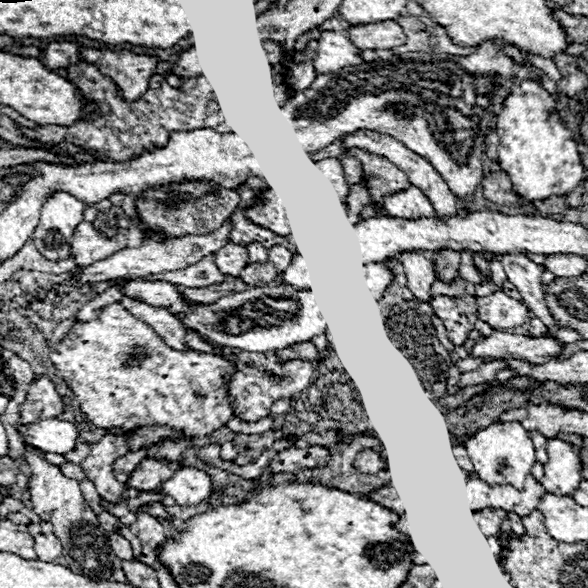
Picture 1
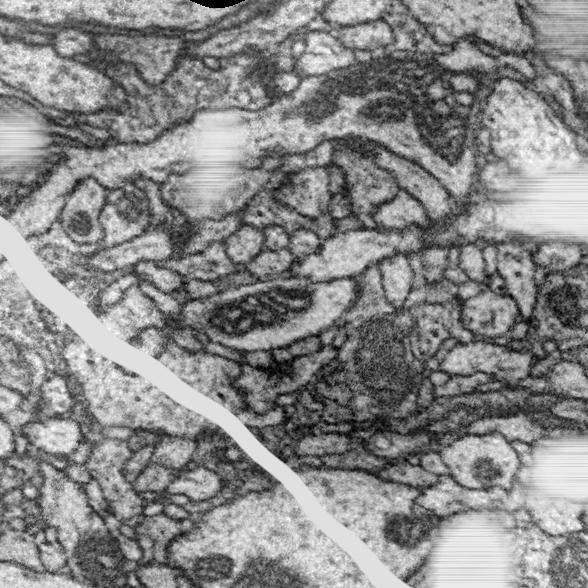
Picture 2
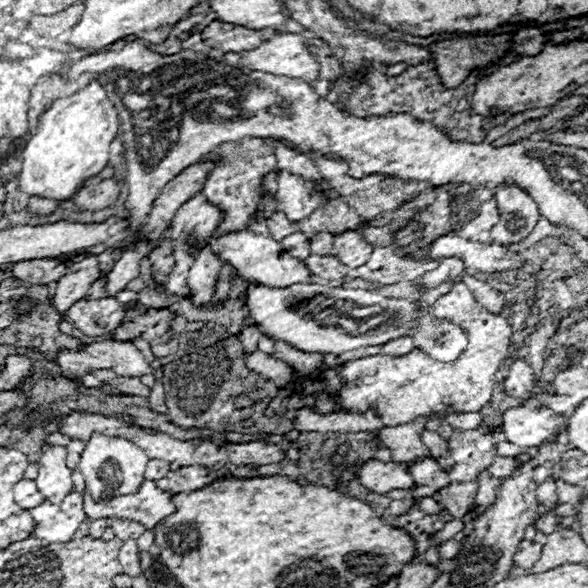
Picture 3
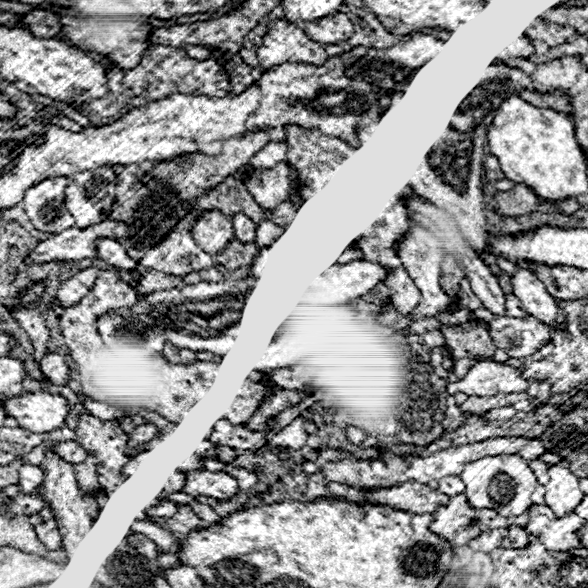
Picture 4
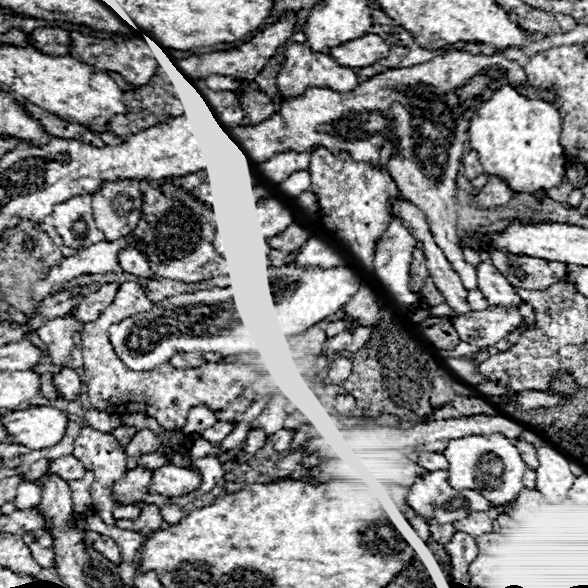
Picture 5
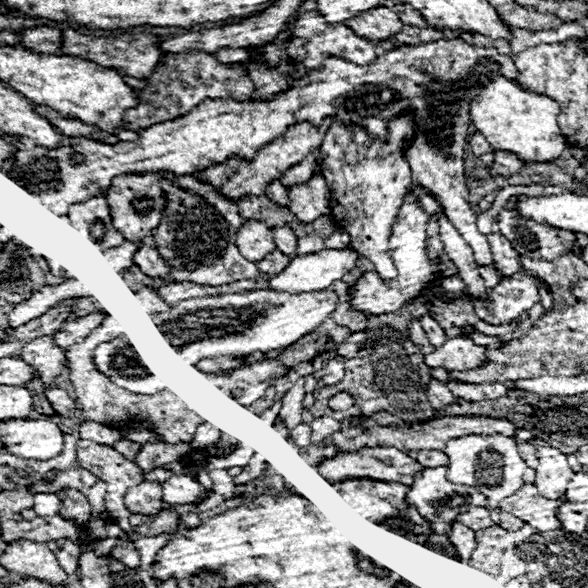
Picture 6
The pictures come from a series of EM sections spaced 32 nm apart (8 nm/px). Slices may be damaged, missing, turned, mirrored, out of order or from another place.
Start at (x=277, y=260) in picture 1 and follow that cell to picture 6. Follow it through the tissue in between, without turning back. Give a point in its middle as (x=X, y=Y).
(x=309, y=245)

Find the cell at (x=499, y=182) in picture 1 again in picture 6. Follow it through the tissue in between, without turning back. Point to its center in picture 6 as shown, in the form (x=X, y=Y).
(x=505, y=165)

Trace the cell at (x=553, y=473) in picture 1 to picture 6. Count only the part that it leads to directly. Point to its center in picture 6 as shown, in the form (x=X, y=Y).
(x=554, y=475)

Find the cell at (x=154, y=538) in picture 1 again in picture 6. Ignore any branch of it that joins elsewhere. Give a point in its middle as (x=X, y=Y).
(x=166, y=519)

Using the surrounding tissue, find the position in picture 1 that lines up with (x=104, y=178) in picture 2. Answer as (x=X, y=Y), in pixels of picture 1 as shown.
(x=79, y=194)

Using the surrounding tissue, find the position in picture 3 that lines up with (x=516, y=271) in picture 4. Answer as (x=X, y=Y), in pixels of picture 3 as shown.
(x=95, y=258)

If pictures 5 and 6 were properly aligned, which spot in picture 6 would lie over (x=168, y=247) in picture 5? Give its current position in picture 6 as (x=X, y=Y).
(x=194, y=249)

